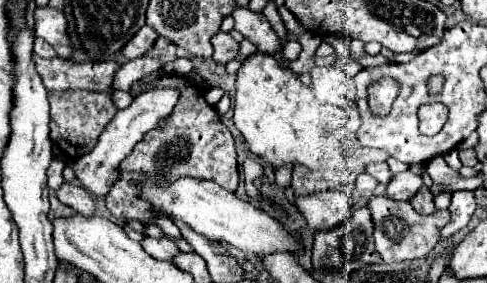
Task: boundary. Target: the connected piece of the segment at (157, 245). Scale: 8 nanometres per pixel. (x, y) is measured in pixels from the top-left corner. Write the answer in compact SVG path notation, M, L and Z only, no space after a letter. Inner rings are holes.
M147 236L147 238L141 240L141 246L155 260L171 260L175 254L179 254L177 244L167 236L163 236L163 238L149 238Z

